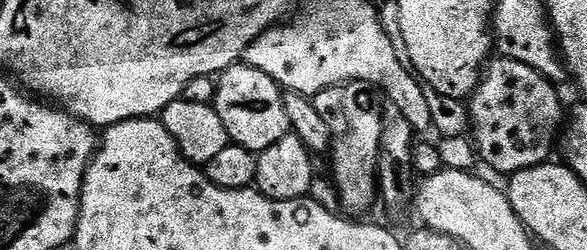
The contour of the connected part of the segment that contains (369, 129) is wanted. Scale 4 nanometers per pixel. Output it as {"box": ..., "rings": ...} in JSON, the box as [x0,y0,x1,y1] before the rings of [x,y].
{"box":[312,82,381,211],"rings":[[[352,82],[328,88],[312,97],[323,125],[329,130],[333,183],[342,205],[349,211],[365,211],[379,199],[377,158],[381,140],[381,107],[372,93],[368,86]]]}

